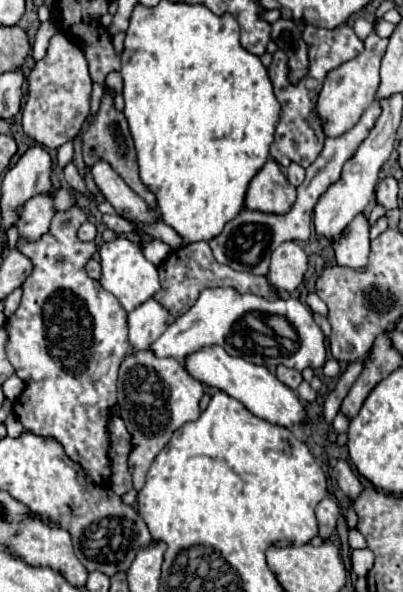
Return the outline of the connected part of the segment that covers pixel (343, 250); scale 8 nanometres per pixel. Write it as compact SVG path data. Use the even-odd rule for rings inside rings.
M356 214L356 218L346 226L346 230L332 240L334 260L340 266L350 266L354 270L362 270L368 262L370 254L370 238L368 238L368 218L362 214Z

